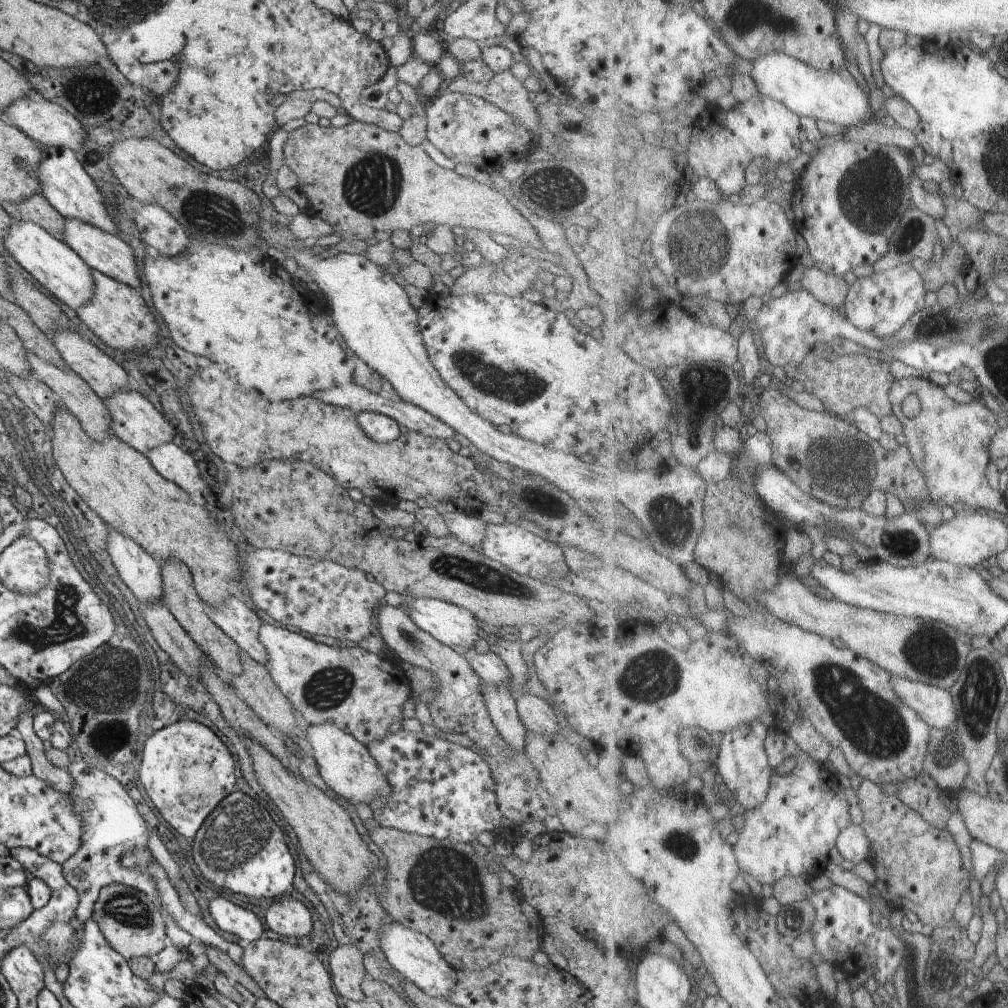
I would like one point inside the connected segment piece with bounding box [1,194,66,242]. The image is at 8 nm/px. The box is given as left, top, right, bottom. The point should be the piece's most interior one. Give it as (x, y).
(37, 209)

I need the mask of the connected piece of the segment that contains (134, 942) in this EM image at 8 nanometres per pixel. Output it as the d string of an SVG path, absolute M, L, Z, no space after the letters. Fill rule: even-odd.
M108 884L100 890L91 918L98 924L108 944L125 959L159 954L169 943L165 929L166 918L151 897L124 884Z

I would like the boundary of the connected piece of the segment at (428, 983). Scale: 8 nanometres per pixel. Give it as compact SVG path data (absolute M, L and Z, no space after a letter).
M393 921L380 930L380 948L384 952L392 968L399 972L402 978L410 981L432 998L450 999L450 992L456 986L456 969L444 960L443 954L436 948L435 941L424 933L406 928L400 922Z

